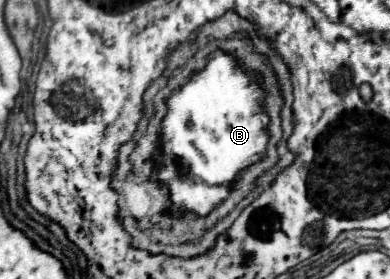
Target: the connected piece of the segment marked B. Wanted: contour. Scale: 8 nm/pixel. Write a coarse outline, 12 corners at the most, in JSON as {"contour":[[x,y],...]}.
{"contour":[[218,49],[172,93],[174,210],[208,214],[266,148],[262,90]]}

